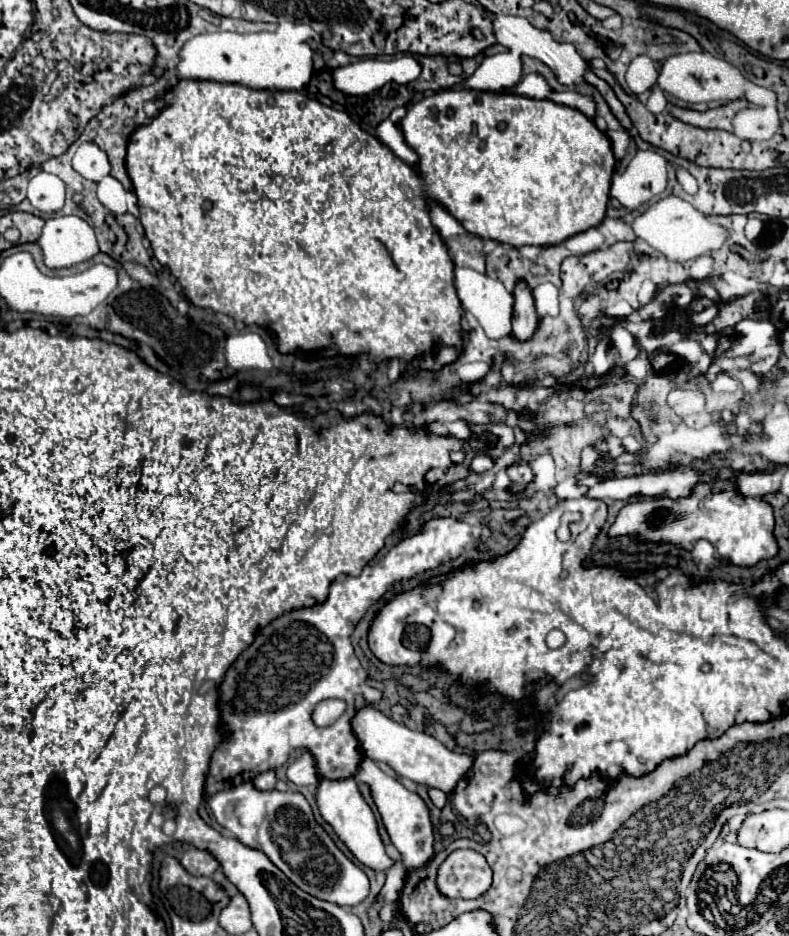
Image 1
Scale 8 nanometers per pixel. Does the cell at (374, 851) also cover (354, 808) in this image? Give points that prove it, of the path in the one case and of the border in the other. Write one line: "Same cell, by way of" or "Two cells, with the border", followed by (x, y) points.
Same cell, by way of (361, 830)

